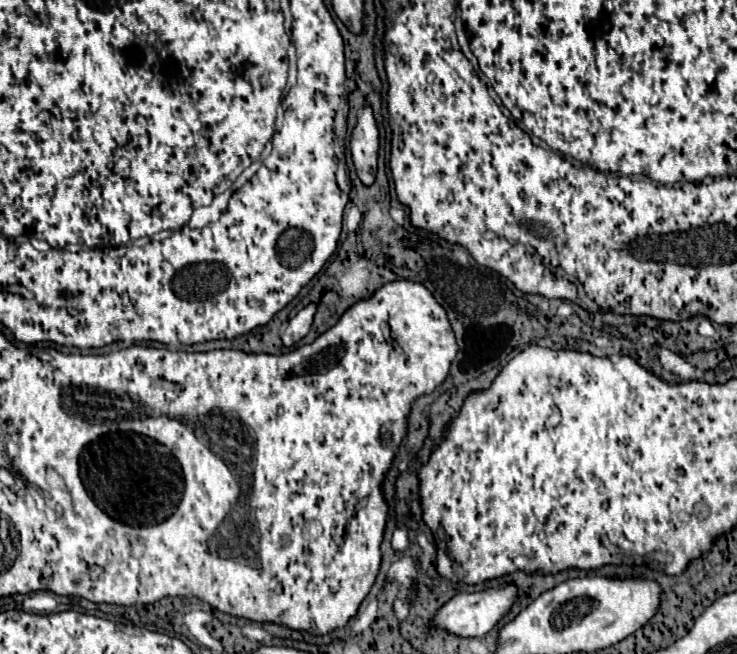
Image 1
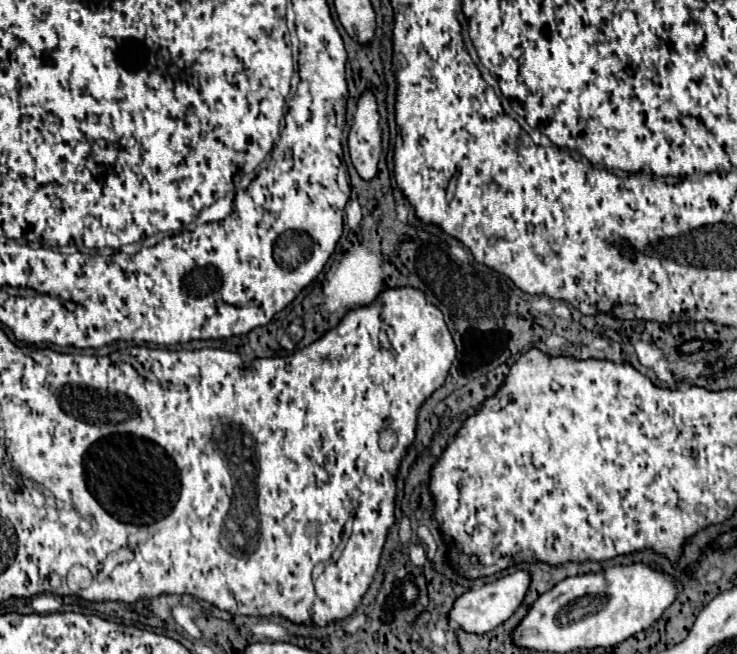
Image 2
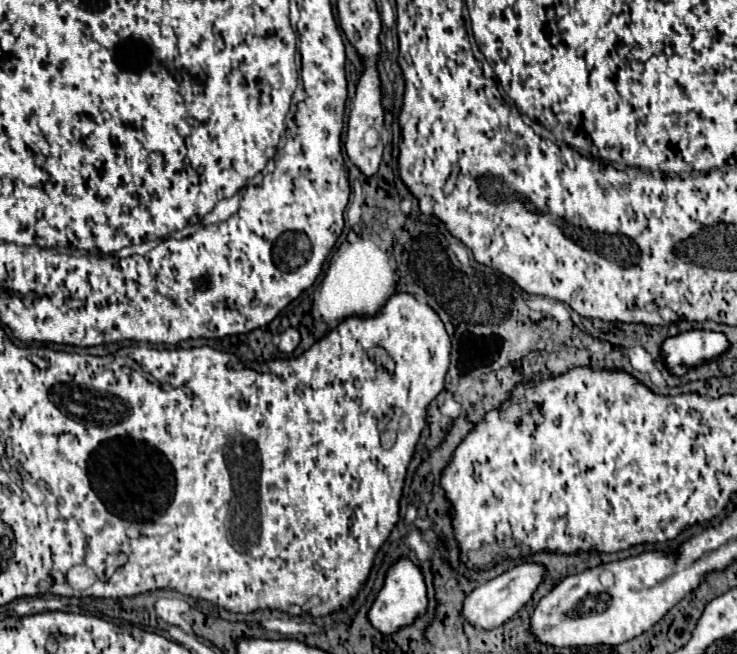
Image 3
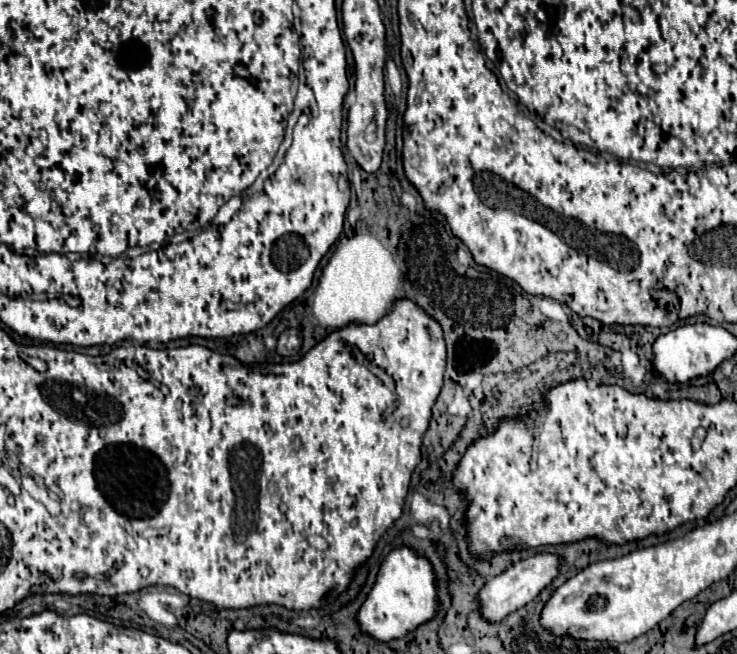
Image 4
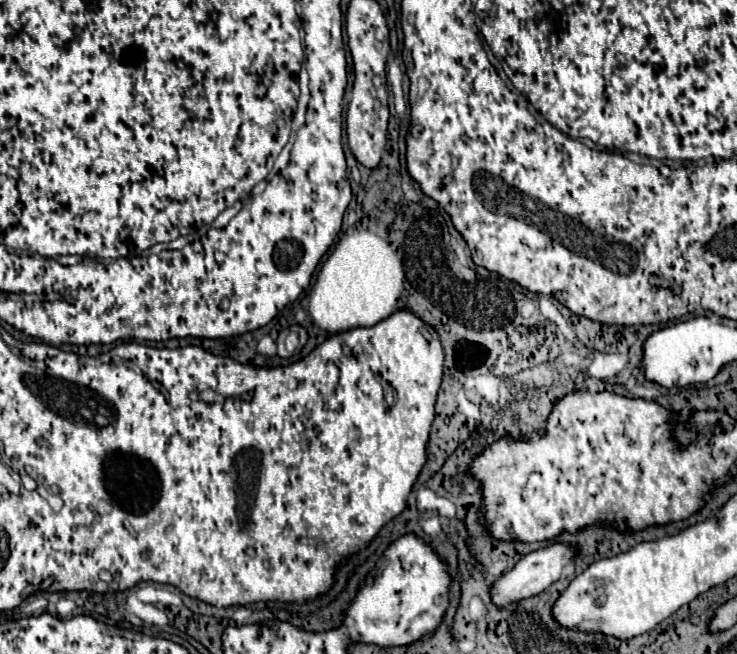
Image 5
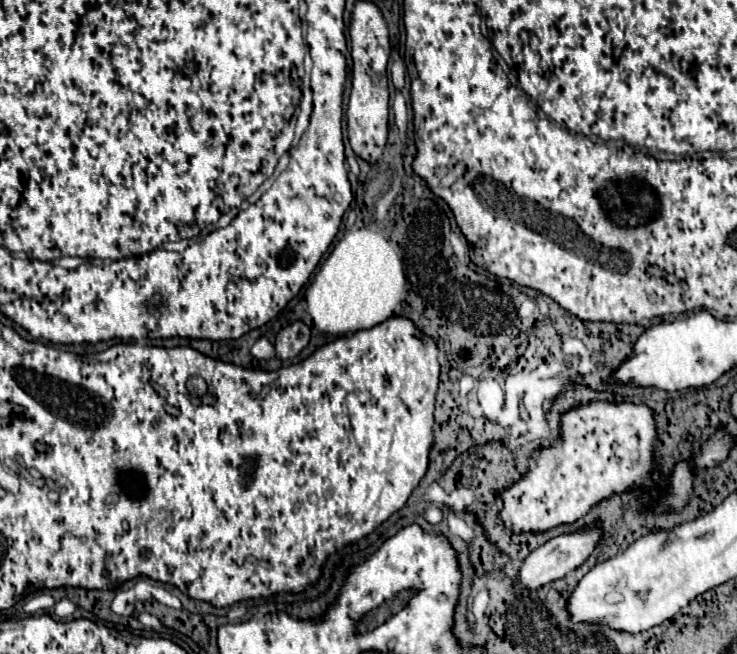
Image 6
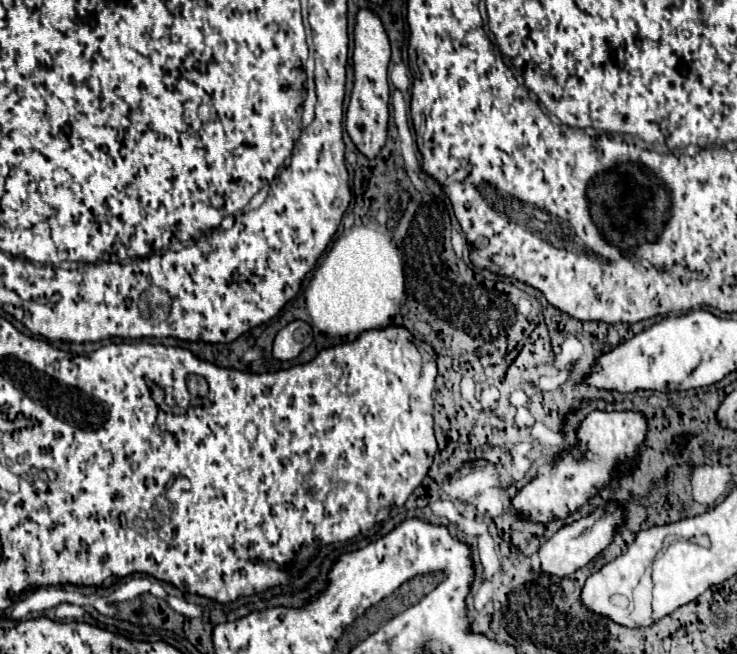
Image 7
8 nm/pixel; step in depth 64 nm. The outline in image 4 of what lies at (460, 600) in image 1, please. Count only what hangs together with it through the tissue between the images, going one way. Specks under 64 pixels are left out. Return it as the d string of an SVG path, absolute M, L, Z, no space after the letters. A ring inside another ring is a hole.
M540 552L540 554L534 554L530 558L516 562L512 568L490 578L478 594L478 600L482 606L482 616L492 622L500 622L504 616L508 616L508 612L522 608L524 604L534 600L560 574L560 566L562 566L562 558L558 554Z

